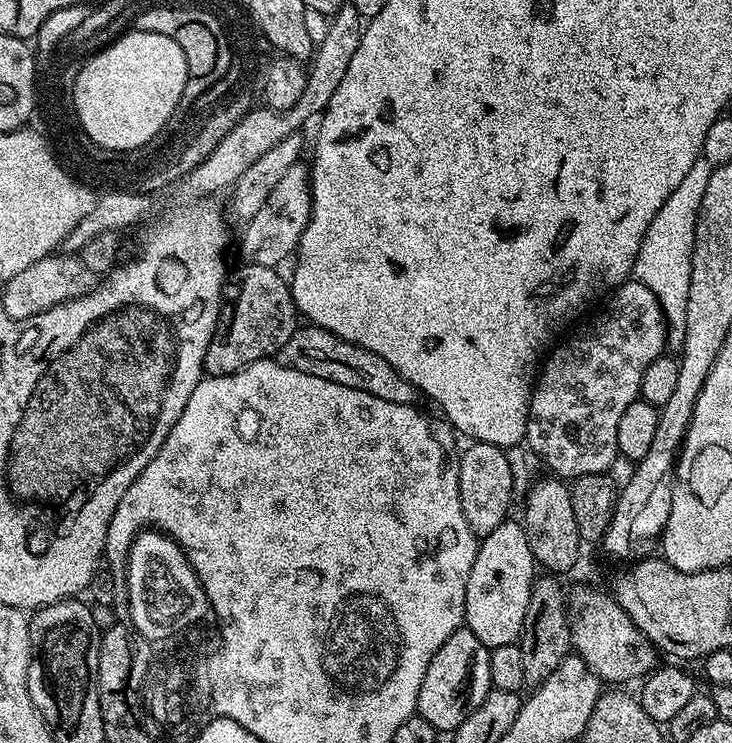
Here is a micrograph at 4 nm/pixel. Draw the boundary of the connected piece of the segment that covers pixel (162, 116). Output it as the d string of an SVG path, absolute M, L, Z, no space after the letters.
M129 30L121 40L90 57L74 77L73 106L81 130L91 143L129 152L150 142L180 107L186 86L186 54L166 34Z

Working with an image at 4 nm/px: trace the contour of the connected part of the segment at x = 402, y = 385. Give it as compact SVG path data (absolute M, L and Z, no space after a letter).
M297 327L290 342L286 342L282 360L294 370L302 370L302 374L314 374L318 378L326 378L330 382L350 386L354 390L374 394L374 398L386 398L386 402L411 405L417 403L416 387L410 382L406 382L406 378L402 378L402 374L398 374L398 370L394 370L394 366L390 366L390 362L386 362L386 358L378 358L378 354L365 348L359 348L357 344L346 342L332 332L327 332L325 328Z

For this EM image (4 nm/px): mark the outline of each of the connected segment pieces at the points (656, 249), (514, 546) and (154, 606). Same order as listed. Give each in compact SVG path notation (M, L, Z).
M699 159L690 166L686 178L682 178L678 190L662 202L662 210L654 214L654 222L646 230L646 238L636 255L635 279L641 280L658 298L668 322L668 344L683 345L686 326L686 302L690 298L690 266L694 254L694 234L698 222L698 210L702 206L702 194L706 194L706 182L710 182L713 165Z
M509 518L502 526L490 530L480 541L474 558L474 566L470 566L470 578L466 582L466 610L464 624L489 650L498 646L515 644L520 639L520 631L524 629L526 610L530 606L530 590L533 580L537 579L538 565L534 554L530 554L530 542L526 542L526 530L519 519Z
M155 530L136 536L128 559L128 602L133 629L147 641L168 638L209 613L208 599L185 553L175 540Z

